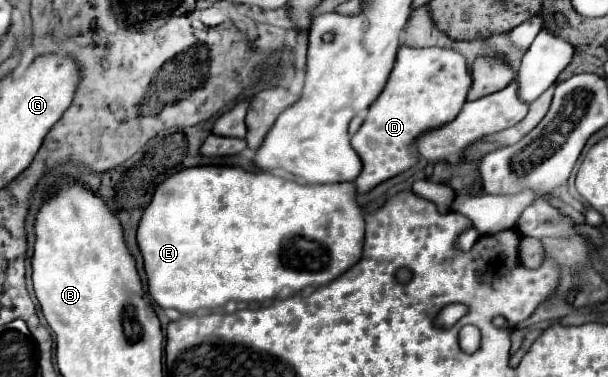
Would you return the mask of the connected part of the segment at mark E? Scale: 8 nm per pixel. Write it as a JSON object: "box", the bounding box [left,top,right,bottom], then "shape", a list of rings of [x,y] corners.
{"box":[137,167,365,313],"shape":[[[191,167],[175,173],[169,177],[165,183],[161,183],[147,205],[139,229],[137,229],[137,243],[143,255],[145,263],[145,273],[147,273],[147,283],[149,283],[149,293],[153,301],[167,309],[173,307],[181,313],[193,313],[197,309],[215,309],[225,305],[227,301],[265,301],[273,299],[281,293],[283,287],[289,287],[291,291],[301,291],[309,285],[325,285],[345,273],[349,267],[353,267],[363,253],[363,237],[365,237],[365,221],[363,221],[363,211],[359,209],[355,201],[355,185],[353,183],[329,183],[329,185],[299,185],[295,181],[287,181],[283,177],[275,177],[267,171],[257,171],[249,173],[243,171],[241,167]]]}

